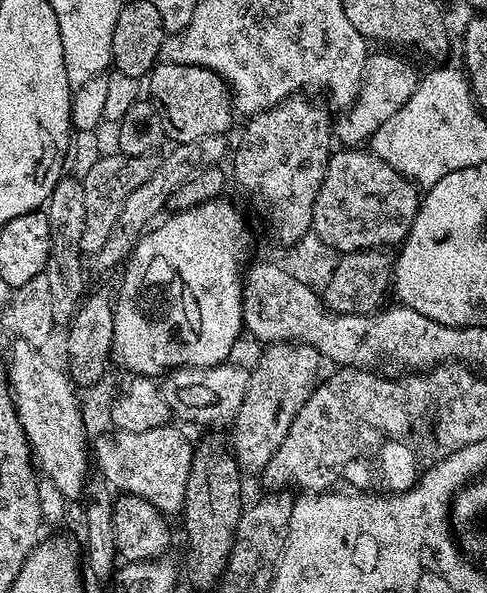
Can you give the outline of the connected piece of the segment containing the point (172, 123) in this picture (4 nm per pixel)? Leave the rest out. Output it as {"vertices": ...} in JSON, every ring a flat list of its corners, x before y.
{"vertices":[[161,61,147,76,146,91,162,121,165,136,172,139,173,144,198,141,198,137,224,135,232,127,234,96,223,77,210,69,193,63]]}

